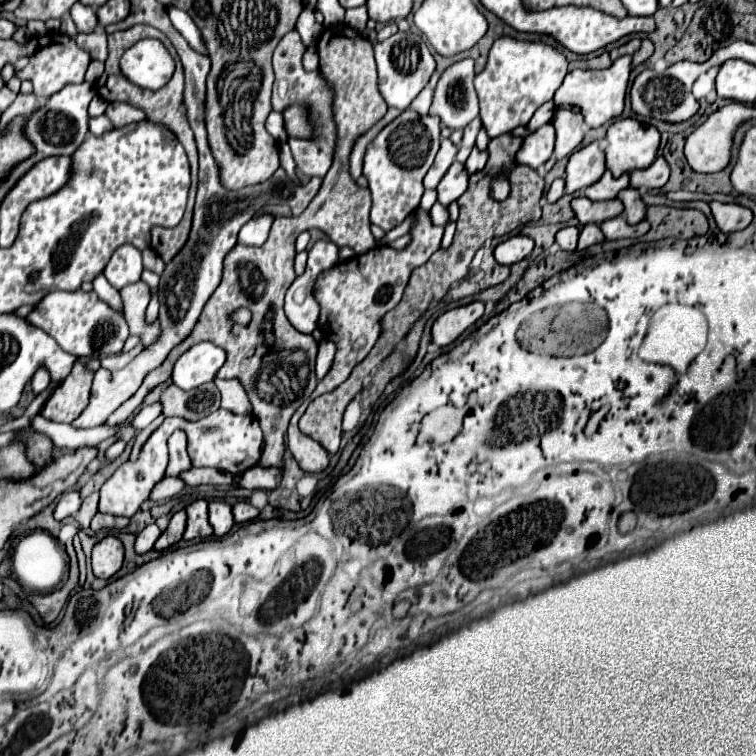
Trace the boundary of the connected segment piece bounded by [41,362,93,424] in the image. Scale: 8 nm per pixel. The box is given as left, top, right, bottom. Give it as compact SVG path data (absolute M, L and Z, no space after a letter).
M77 362L71 374L53 390L51 398L41 408L41 416L55 422L71 424L81 416L85 404L89 404L89 388L93 384L93 370L83 362Z

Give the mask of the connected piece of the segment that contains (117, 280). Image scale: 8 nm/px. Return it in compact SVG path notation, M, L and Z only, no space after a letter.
M129 244L117 248L103 270L109 284L117 290L141 280L141 272L143 272L143 256L137 248Z

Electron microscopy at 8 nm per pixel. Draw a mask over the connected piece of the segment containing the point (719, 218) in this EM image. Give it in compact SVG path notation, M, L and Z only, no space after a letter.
M711 202L709 206L711 206L713 218L715 218L719 230L725 232L725 234L745 230L753 220L753 212L749 208L745 208L745 206L739 206L739 204Z

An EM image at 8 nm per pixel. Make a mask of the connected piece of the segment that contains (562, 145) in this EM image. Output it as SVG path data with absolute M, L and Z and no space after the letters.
M555 110L555 130L557 130L557 142L555 142L555 158L561 160L565 156L571 156L575 150L579 150L583 138L585 138L585 120L579 112L573 110Z

